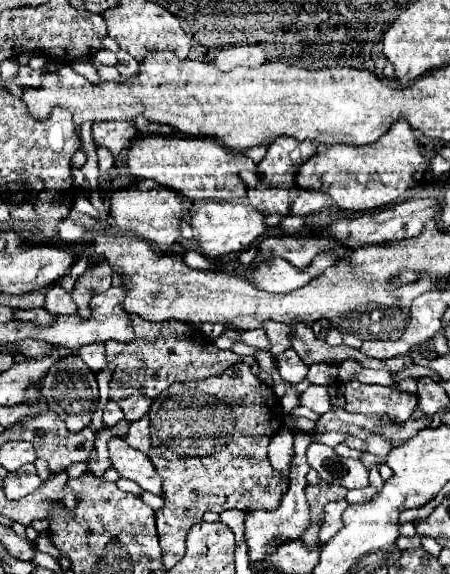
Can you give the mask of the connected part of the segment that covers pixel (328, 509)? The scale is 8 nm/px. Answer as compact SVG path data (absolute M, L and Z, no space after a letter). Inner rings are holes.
M346 500L325 506L325 520L323 520L323 526L321 526L321 538L331 538L341 528L341 514L347 506Z

